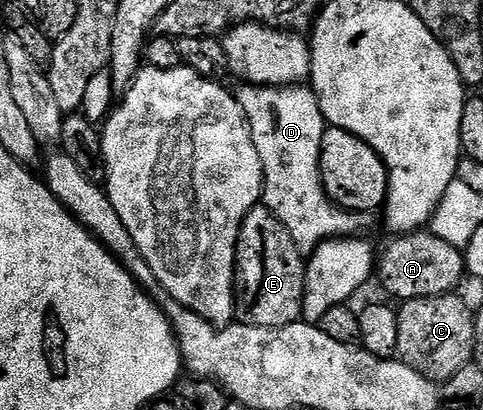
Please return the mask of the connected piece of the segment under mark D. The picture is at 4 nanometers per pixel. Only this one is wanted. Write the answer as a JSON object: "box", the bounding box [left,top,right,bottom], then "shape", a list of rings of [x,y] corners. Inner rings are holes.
{"box":[235,84,373,254],"shape":[[[244,84],[241,92],[235,97],[242,106],[246,118],[250,122],[250,130],[254,138],[254,146],[258,146],[258,158],[262,158],[264,171],[264,191],[262,193],[263,207],[269,208],[286,226],[290,238],[294,238],[294,246],[302,254],[311,254],[319,244],[337,238],[356,238],[372,224],[373,213],[349,212],[340,207],[324,192],[324,183],[320,177],[320,151],[326,121],[316,93],[308,86],[285,86],[282,88],[266,88],[263,84]]]}

